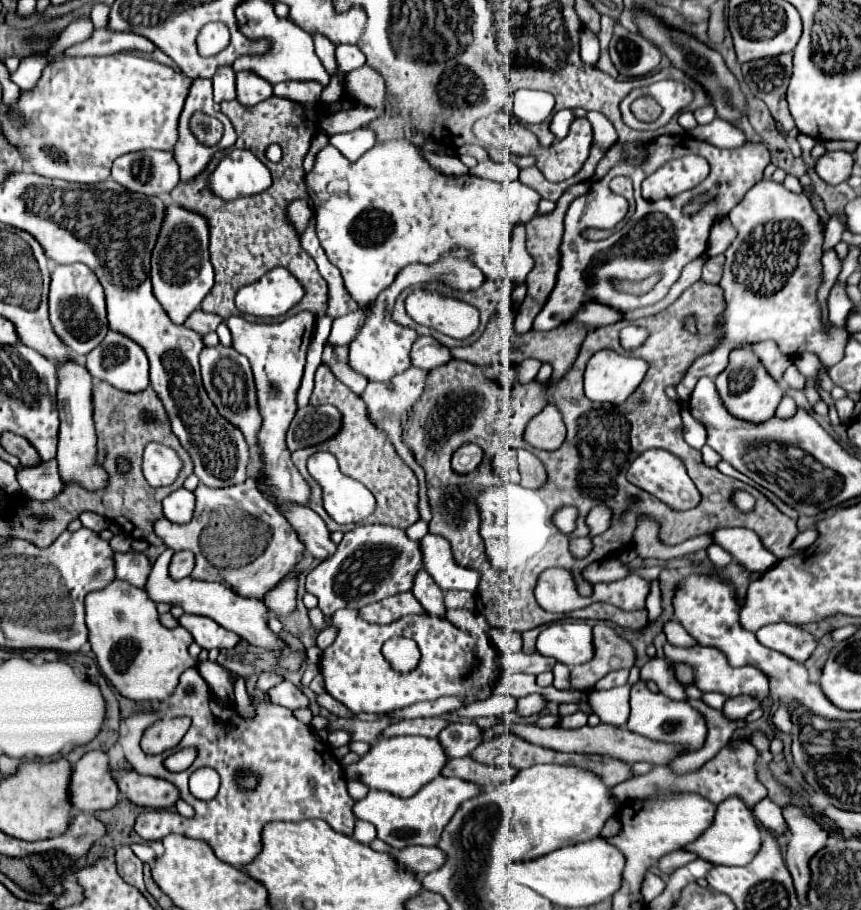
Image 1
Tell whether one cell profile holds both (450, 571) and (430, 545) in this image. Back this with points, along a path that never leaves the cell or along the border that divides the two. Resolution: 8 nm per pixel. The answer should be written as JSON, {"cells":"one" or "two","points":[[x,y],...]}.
{"cells":"one","points":[[444,570]]}

